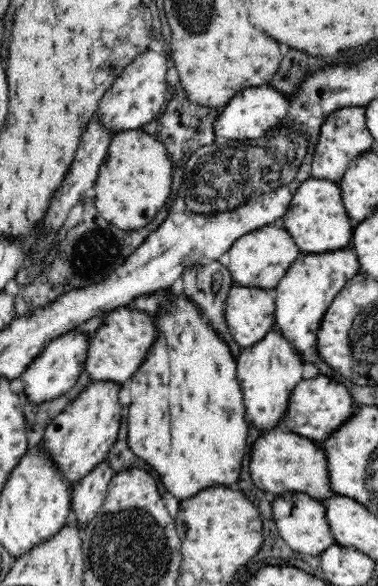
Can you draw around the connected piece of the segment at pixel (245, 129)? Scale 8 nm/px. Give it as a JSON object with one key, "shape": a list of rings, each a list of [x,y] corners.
{"shape":[[[246,88],[238,92],[228,105],[220,110],[214,120],[215,136],[219,140],[258,139],[267,134],[280,120],[286,116],[288,100],[284,100],[274,88]]]}

